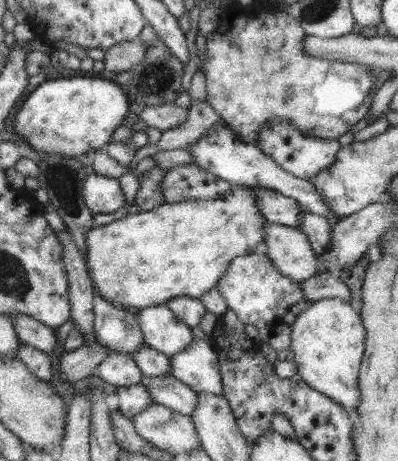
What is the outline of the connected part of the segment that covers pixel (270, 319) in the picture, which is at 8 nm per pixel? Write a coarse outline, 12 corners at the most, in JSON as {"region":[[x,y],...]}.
{"region":[[267,254],[235,257],[216,285],[262,343],[290,350],[312,304]]}

